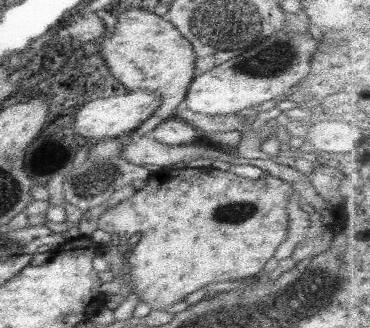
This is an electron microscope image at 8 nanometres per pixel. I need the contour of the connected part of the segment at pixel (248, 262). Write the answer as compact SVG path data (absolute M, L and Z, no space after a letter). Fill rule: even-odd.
M188 164L180 169L163 167L152 172L146 185L134 196L105 211L100 216L98 229L117 233L123 244L136 233L142 235L136 247L127 249L126 261L131 269L129 276L138 301L160 310L184 300L188 294L212 282L243 282L260 276L265 264L287 238L287 205L292 192L290 183L268 174L258 179L245 178L209 164Z

